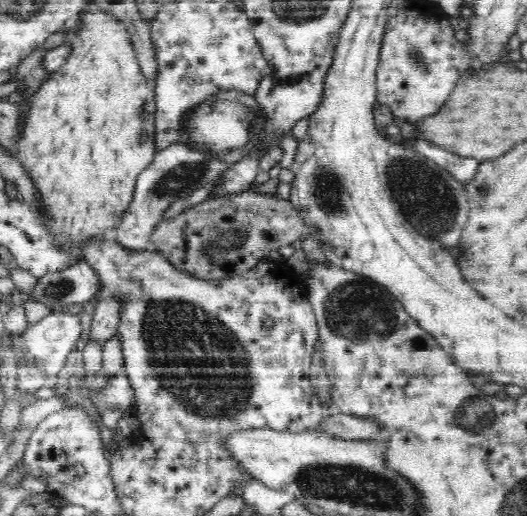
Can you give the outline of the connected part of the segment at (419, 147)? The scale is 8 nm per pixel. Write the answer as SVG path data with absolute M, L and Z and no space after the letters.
M416 139L413 149L436 162L441 168L446 168L457 180L472 180L478 172L481 162L475 158L464 158L449 150L436 146L426 140Z

